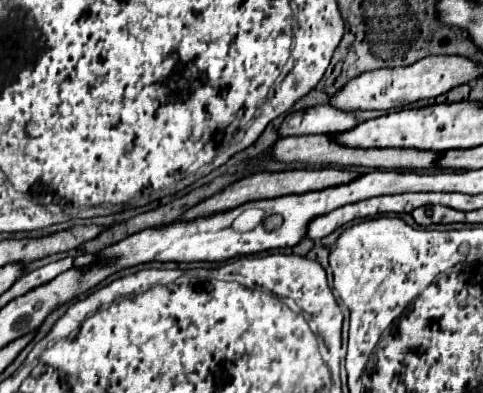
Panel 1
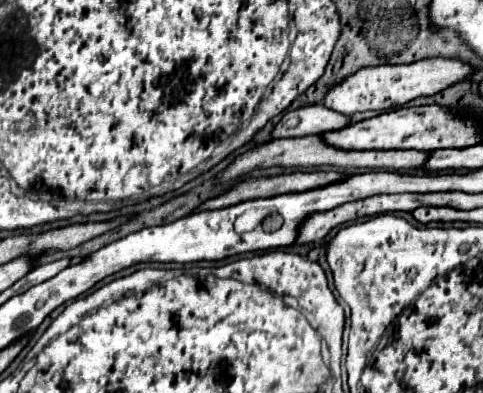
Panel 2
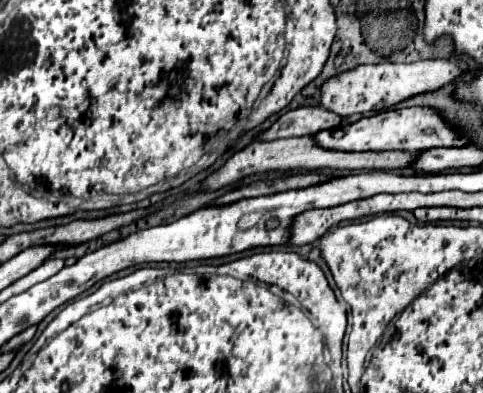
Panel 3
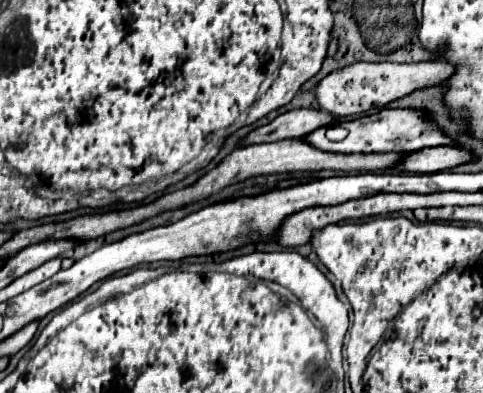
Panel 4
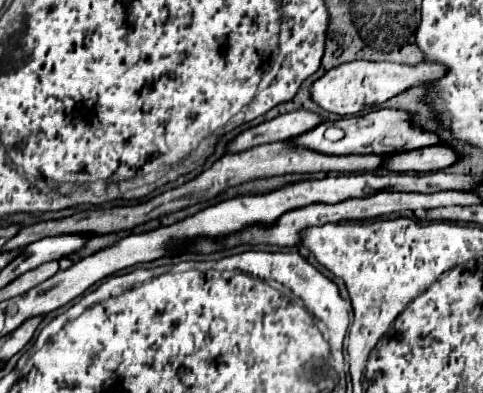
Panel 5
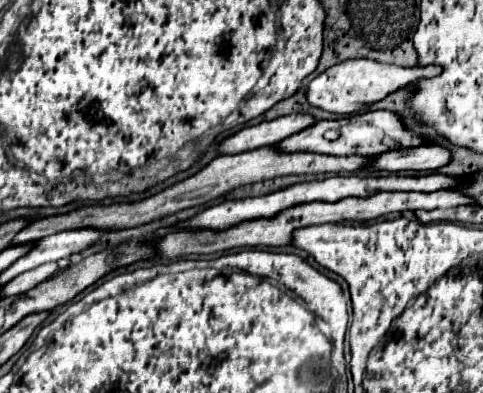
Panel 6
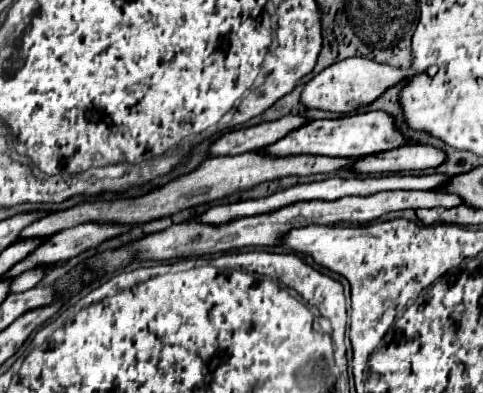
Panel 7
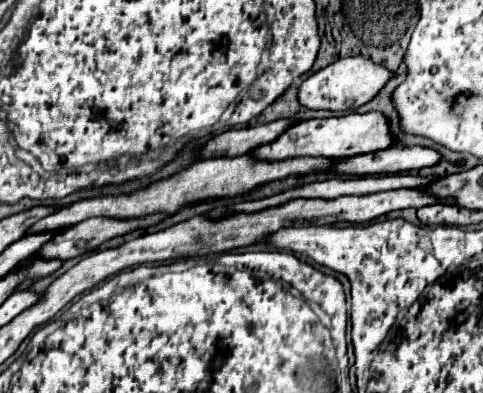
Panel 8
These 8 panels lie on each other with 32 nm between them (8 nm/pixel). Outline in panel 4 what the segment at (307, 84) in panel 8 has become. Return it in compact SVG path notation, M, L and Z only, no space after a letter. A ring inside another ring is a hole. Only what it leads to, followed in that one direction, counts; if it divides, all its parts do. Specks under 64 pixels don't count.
M428 60L416 64L394 64L394 62L380 62L380 64L354 64L352 68L342 68L340 72L328 74L316 86L316 98L322 110L336 114L340 118L362 114L372 108L386 108L390 102L400 100L414 90L440 86L452 78L454 66L446 60Z

